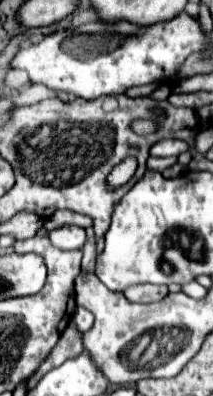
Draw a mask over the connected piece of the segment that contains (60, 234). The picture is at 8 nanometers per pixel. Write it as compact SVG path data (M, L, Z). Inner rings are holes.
M64 225L49 232L49 239L58 249L82 249L86 243L86 231L78 225Z

